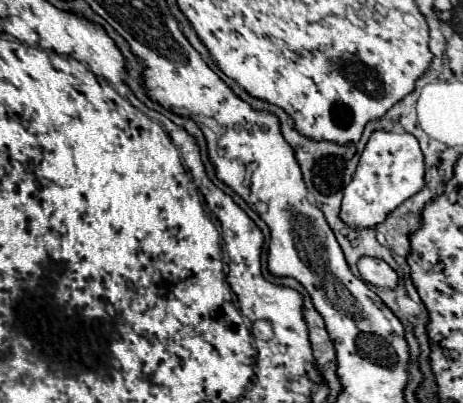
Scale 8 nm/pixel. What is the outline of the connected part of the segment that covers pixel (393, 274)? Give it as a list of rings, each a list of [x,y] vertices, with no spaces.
[[[361,257],[359,259],[359,273],[361,273],[363,281],[367,281],[375,287],[395,289],[399,283],[397,271],[391,269],[385,261],[375,259],[375,257]]]

